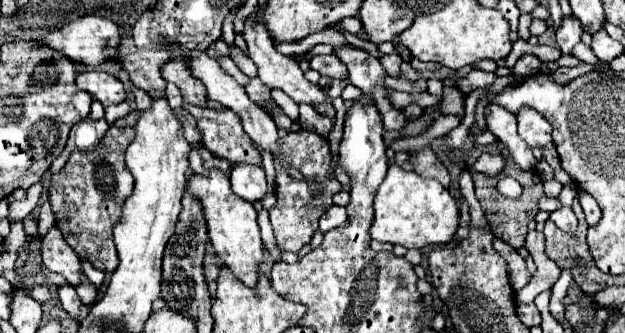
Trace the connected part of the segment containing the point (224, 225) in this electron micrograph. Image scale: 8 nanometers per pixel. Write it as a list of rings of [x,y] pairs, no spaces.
[[[216,168],[210,170],[208,178],[194,174],[188,182],[188,192],[192,192],[202,202],[210,242],[212,242],[216,254],[220,256],[222,264],[226,268],[230,268],[230,272],[240,282],[244,282],[248,288],[256,288],[258,276],[260,276],[260,264],[264,262],[264,254],[262,254],[264,246],[260,240],[260,228],[256,222],[254,206],[248,204],[246,200],[238,198],[230,188],[228,176]]]

